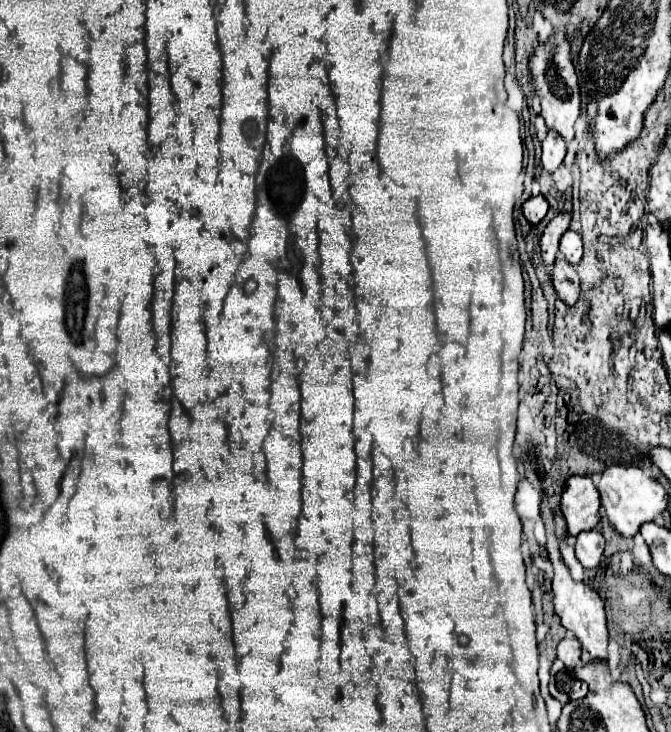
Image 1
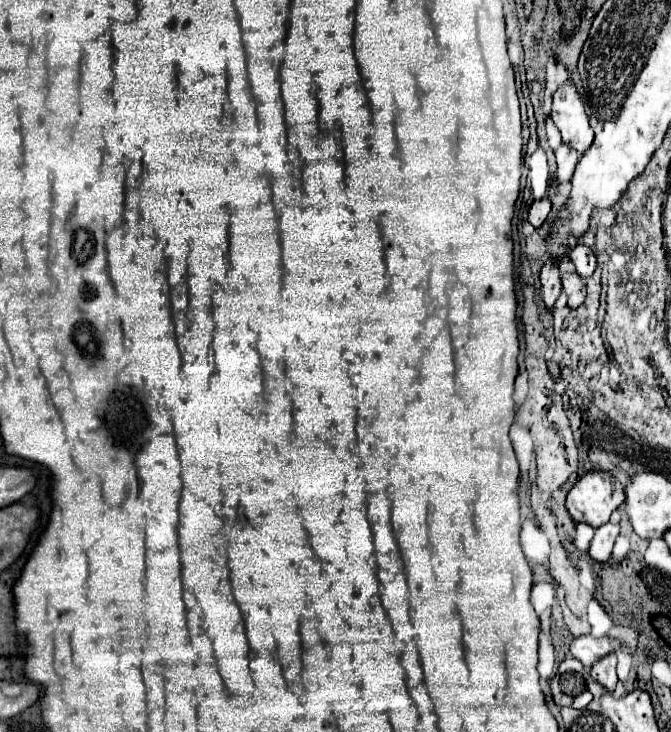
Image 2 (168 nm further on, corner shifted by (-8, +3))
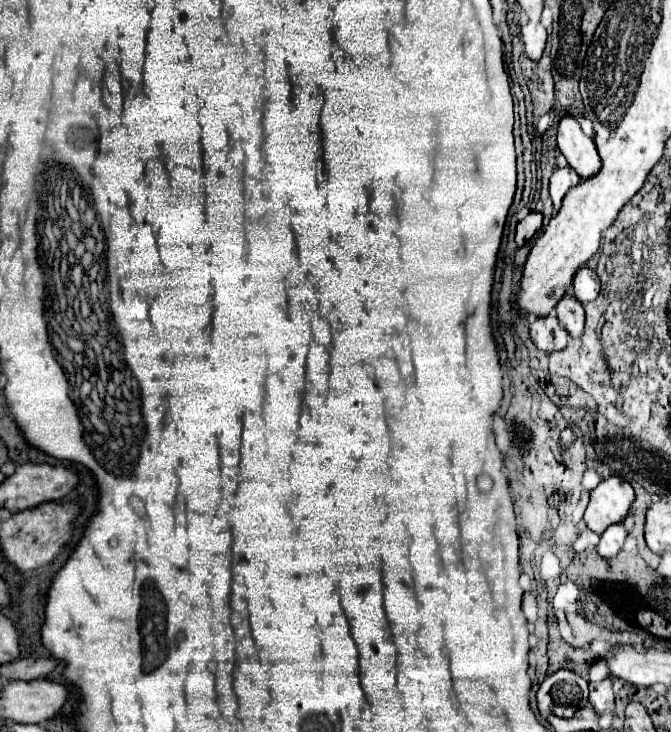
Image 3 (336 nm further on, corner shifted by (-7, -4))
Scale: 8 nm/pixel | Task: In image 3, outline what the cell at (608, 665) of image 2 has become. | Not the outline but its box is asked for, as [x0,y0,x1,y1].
[589,678,615,714]

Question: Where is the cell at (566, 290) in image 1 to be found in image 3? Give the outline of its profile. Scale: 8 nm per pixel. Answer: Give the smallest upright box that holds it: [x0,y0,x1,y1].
[557,296,585,338]

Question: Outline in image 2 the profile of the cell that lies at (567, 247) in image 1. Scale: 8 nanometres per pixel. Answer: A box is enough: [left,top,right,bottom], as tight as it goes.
[570,243,596,277]

